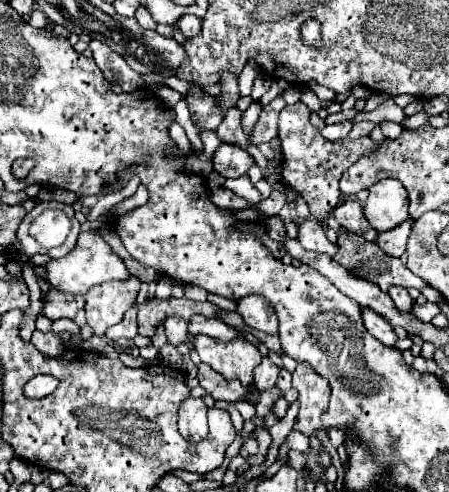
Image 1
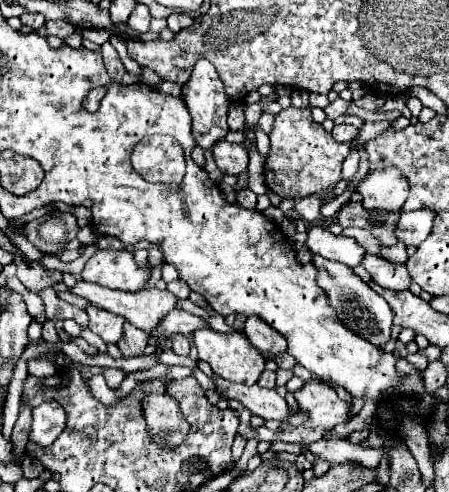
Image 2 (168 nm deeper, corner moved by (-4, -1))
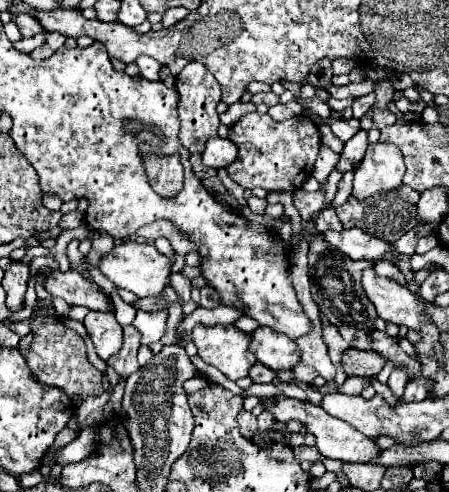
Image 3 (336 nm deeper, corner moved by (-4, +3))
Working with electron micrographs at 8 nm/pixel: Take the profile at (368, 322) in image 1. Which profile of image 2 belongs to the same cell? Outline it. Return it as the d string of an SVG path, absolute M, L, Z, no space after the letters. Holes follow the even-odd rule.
M319 254L313 258L313 264L319 270L317 284L327 292L327 298L329 298L331 306L337 310L339 320L343 324L347 324L359 336L369 340L371 344L385 346L387 340L391 338L391 324L393 324L391 306L377 292L373 292L367 284L363 284L363 280L349 266L339 264L339 262L331 262Z

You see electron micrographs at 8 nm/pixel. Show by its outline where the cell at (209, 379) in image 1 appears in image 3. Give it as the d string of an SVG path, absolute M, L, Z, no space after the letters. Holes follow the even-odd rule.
M277 396L277 404L273 406L267 406L263 404L265 410L271 410L275 420L279 422L289 422L289 420L299 420L311 434L315 434L317 438L317 446L319 446L319 452L323 458L335 458L335 460L341 460L341 462L359 462L359 464L369 464L375 460L375 456L379 456L381 448L377 446L375 440L363 436L361 432L355 432L355 428L351 428L347 422L335 418L335 416L329 416L327 412L323 412L323 408L319 406L313 406L313 404L305 404L305 402L299 402L299 400L293 400L293 398L285 398L285 396Z

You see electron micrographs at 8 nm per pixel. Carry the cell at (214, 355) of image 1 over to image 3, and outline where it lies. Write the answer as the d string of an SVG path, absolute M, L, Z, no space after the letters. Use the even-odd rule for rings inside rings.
M195 326L191 340L203 362L221 370L229 380L245 378L257 362L255 354L249 352L251 336L237 326Z

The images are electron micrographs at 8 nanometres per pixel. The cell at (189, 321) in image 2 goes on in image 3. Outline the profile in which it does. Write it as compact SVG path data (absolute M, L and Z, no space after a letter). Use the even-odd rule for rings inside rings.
M167 310L137 312L133 326L141 334L141 344L149 346L153 342L159 342L165 334L165 322L167 322Z

